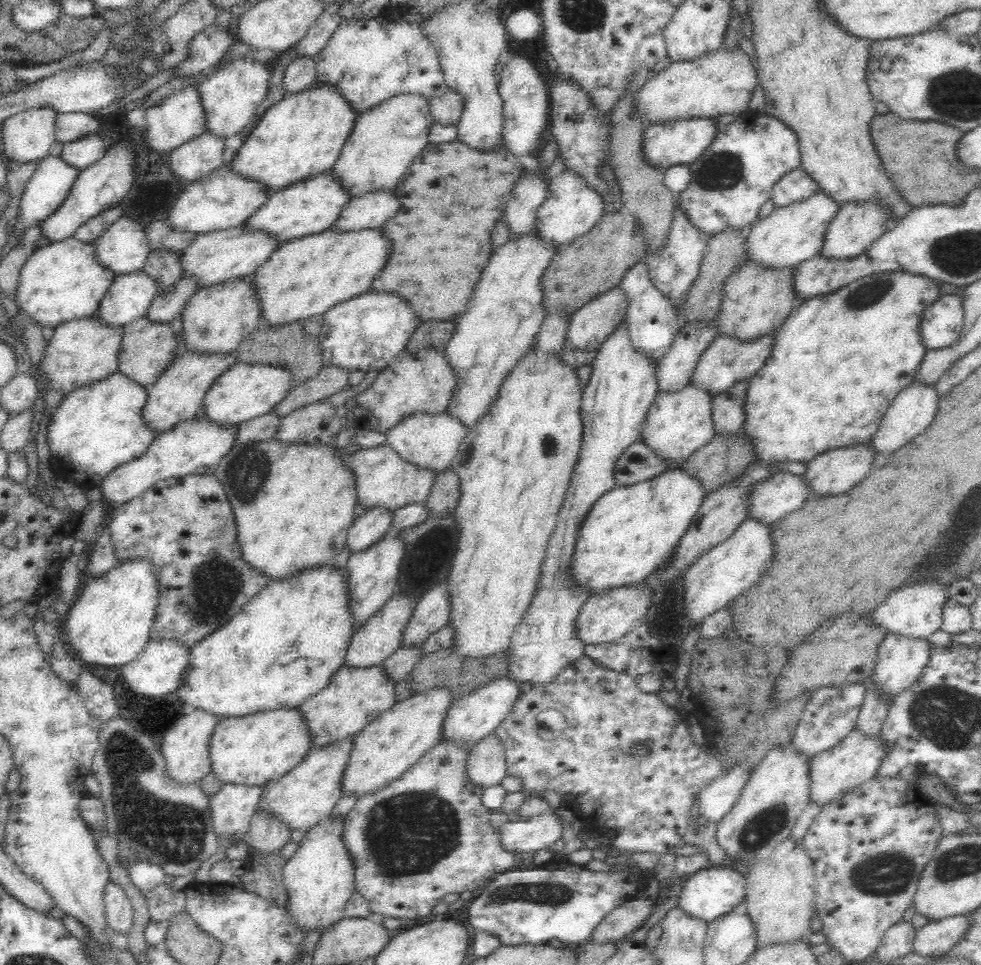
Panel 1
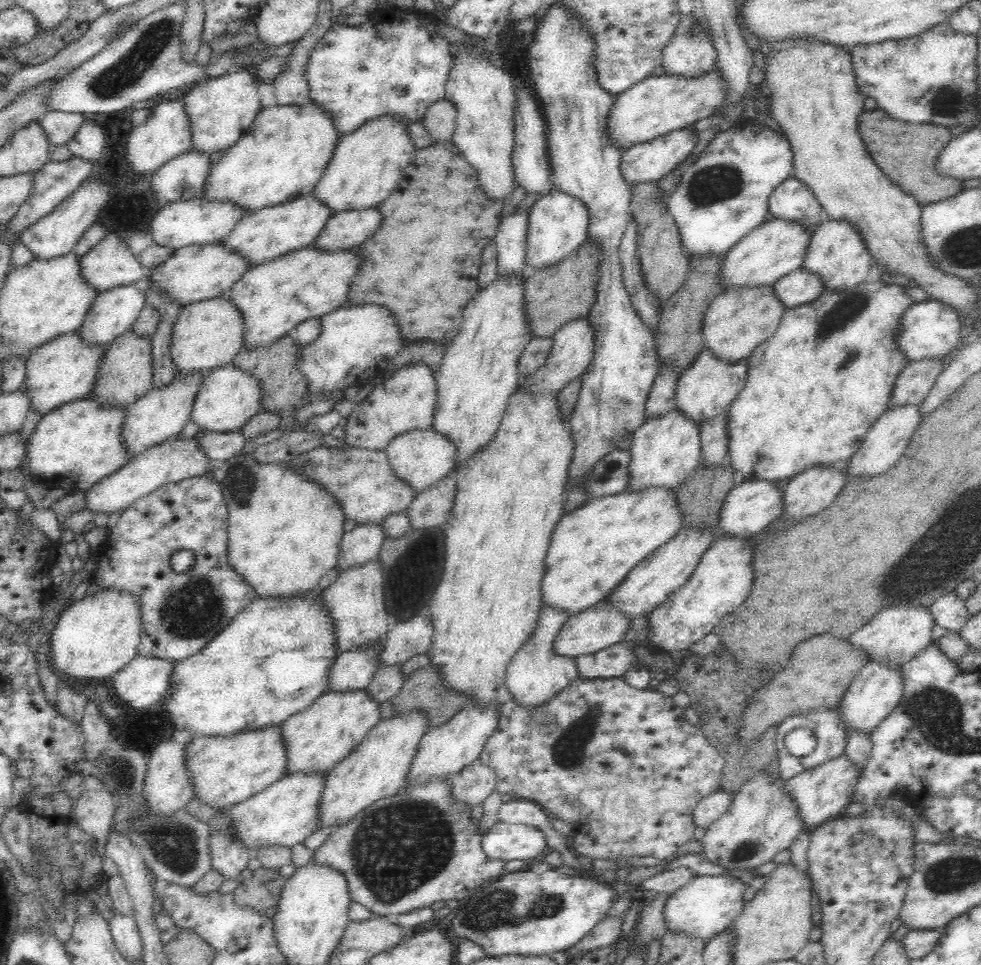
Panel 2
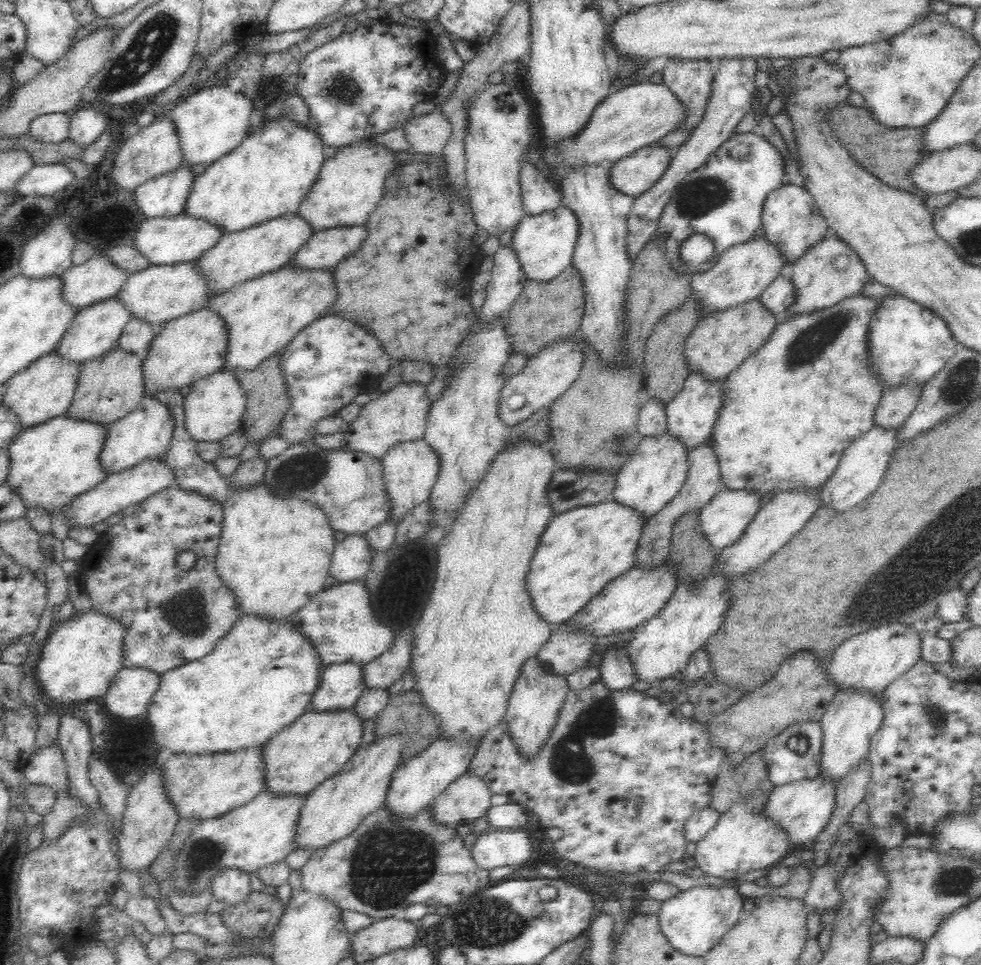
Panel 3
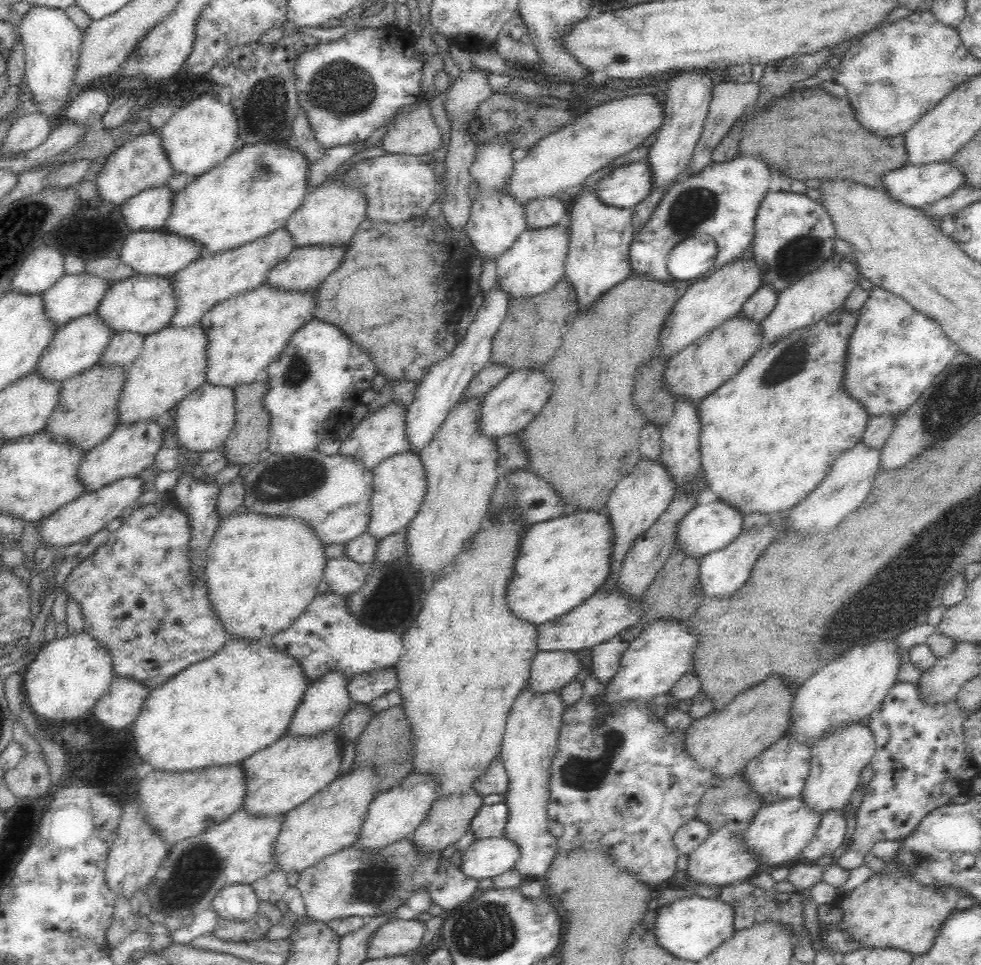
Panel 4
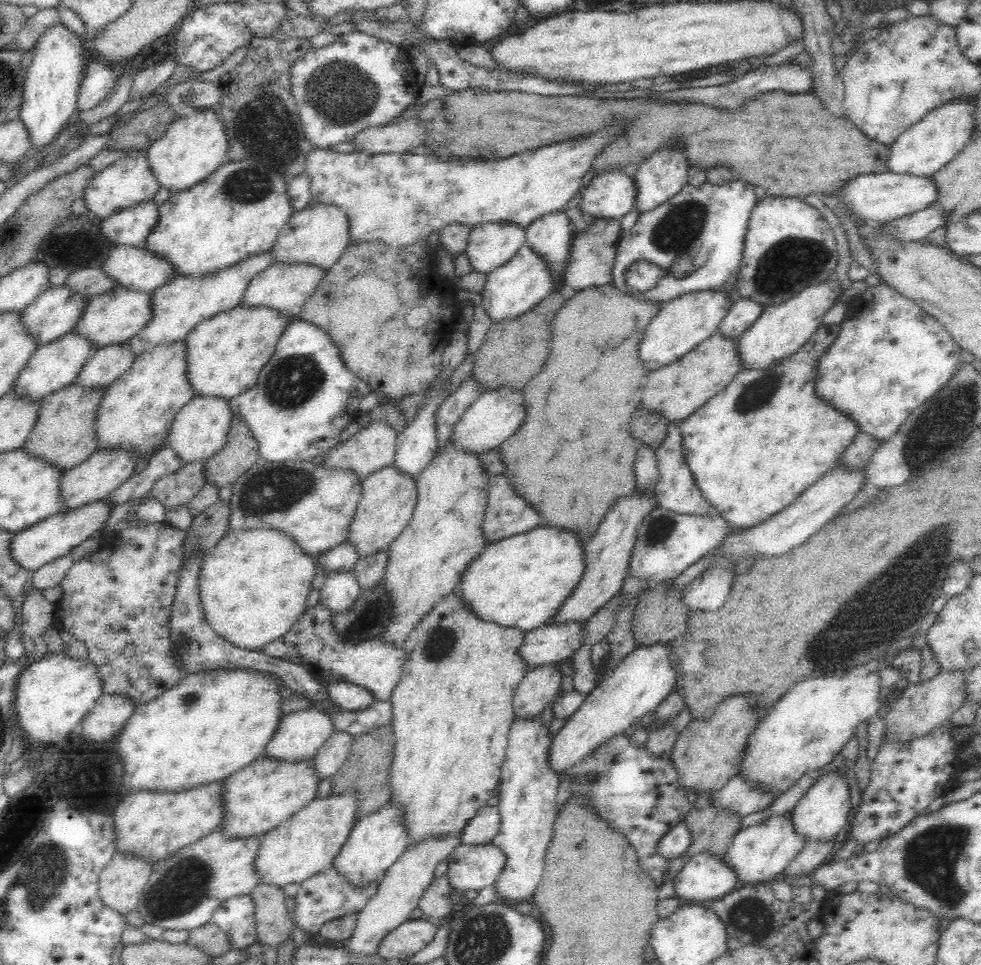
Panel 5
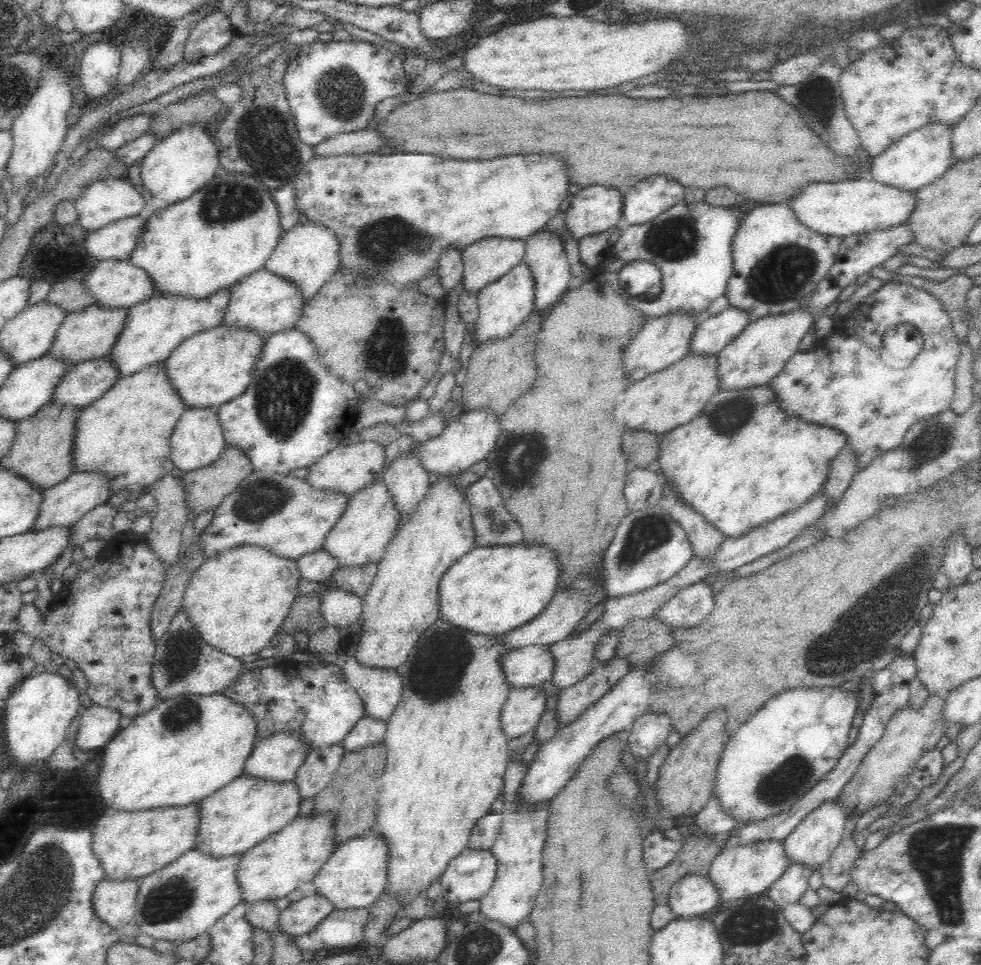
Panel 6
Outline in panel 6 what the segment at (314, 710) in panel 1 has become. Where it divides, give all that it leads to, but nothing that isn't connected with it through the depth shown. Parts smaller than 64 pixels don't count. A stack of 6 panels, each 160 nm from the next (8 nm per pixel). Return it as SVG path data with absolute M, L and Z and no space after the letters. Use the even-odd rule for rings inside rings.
M240 775L201 800L198 806L198 832L192 849L212 858L243 855L256 844L290 824L298 814L300 797L294 781L276 783Z

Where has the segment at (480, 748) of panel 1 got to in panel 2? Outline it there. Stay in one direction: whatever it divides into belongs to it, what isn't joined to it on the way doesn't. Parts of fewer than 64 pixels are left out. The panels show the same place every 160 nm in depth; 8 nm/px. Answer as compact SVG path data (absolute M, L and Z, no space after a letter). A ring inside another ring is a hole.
M478 759L458 772L448 774L452 783L452 791L456 799L466 801L470 805L482 804L496 788L498 775L492 765L484 764Z

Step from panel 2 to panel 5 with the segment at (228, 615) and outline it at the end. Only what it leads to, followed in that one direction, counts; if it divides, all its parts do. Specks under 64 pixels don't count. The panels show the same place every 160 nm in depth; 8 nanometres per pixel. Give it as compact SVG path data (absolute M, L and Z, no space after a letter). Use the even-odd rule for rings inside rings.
M131 521L130 526L124 530L114 531L102 540L101 548L83 559L75 561L72 568L68 569L66 576L61 580L63 596L55 604L54 624L62 635L69 634L77 641L81 641L88 648L88 660L98 668L99 678L102 681L103 695L120 693L132 699L135 707L146 704L149 700L162 696L164 692L176 687L179 680L184 676L183 670L178 667L178 658L175 657L175 648L170 640L170 621L172 600L174 600L177 582L179 581L180 562L183 560L183 542L185 530L174 527L165 521L159 523Z

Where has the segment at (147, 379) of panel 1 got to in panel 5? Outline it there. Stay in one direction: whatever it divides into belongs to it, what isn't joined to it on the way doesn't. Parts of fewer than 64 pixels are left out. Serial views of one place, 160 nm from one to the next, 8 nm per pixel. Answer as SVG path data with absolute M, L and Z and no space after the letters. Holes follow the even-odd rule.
M72 383L43 396L40 400L39 419L20 448L26 449L33 457L42 457L63 471L84 462L98 447L95 421L106 391L107 387L85 389Z

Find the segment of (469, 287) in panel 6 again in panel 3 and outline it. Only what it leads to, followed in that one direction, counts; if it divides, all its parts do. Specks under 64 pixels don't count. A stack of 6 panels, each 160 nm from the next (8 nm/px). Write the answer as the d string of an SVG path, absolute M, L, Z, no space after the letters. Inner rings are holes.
M505 83L486 85L475 97L469 98L466 105L466 123L468 128L465 133L464 151L467 159L466 178L469 189L472 216L475 223L484 229L490 236L499 238L504 232L514 230L524 218L522 192L520 184L520 157L524 150L531 144L530 130L531 104L526 101L520 90L510 87Z

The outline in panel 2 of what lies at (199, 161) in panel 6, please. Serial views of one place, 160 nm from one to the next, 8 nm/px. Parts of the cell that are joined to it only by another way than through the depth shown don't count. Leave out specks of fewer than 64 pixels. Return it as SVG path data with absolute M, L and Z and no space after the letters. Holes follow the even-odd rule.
M233 70L226 74L198 82L184 95L187 111L193 127L194 150L213 152L227 150L253 127L256 115L261 111L260 96L256 89L258 76L250 70Z

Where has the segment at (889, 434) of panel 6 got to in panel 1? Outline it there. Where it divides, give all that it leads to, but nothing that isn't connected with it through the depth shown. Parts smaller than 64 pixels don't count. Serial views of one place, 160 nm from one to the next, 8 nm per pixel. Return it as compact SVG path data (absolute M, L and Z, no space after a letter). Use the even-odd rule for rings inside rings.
M943 294L924 311L920 335L928 349L938 351L940 348L951 347L960 338L963 328L963 297Z

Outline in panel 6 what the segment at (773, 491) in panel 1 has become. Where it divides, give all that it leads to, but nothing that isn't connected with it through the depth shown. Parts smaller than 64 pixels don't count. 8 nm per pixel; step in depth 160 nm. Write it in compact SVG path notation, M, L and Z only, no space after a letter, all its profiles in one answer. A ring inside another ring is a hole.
M660 505L629 512L620 520L601 562L604 600L655 587L672 578L692 558L686 531Z

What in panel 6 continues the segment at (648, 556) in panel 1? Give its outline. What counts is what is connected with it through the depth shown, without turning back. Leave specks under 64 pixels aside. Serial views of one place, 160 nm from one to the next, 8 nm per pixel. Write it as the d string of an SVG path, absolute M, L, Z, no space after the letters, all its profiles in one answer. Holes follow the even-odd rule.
M546 544L472 547L438 582L439 619L481 636L504 635L535 620L556 590L560 563Z

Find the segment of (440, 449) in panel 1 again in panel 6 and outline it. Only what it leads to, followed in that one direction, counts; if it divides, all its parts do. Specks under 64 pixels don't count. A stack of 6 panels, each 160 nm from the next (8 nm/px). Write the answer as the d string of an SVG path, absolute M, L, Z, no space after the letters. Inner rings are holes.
M384 481L368 484L349 497L347 509L325 536L324 544L320 549L332 555L338 569L377 564L384 556L387 544L396 533L396 526L398 526L396 518L398 518L398 511L394 509L392 497L388 495Z

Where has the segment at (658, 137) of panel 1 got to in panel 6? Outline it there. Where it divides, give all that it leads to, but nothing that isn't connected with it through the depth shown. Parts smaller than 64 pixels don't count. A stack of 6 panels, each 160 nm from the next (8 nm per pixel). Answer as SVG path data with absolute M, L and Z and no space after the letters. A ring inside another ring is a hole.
M588 186L574 192L566 209L565 230L578 242L580 239L607 231L622 216L623 197L616 188Z

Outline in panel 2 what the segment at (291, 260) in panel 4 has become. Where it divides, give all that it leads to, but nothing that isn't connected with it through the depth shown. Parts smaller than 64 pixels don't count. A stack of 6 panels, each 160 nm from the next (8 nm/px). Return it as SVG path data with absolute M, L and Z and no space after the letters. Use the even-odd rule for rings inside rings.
M380 207L348 209L335 212L314 243L325 249L347 249L362 245L383 223Z

